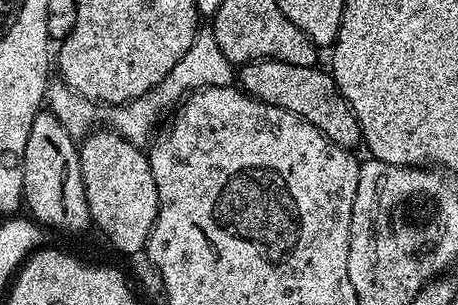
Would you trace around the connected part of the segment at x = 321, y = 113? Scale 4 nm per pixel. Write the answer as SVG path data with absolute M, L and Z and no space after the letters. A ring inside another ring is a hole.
M254 59L250 64L241 66L240 85L256 100L292 111L292 115L319 129L341 149L357 150L357 145L363 144L360 123L352 107L336 87L333 76L325 68L322 68L323 70L318 68L314 65L300 67L273 59Z

